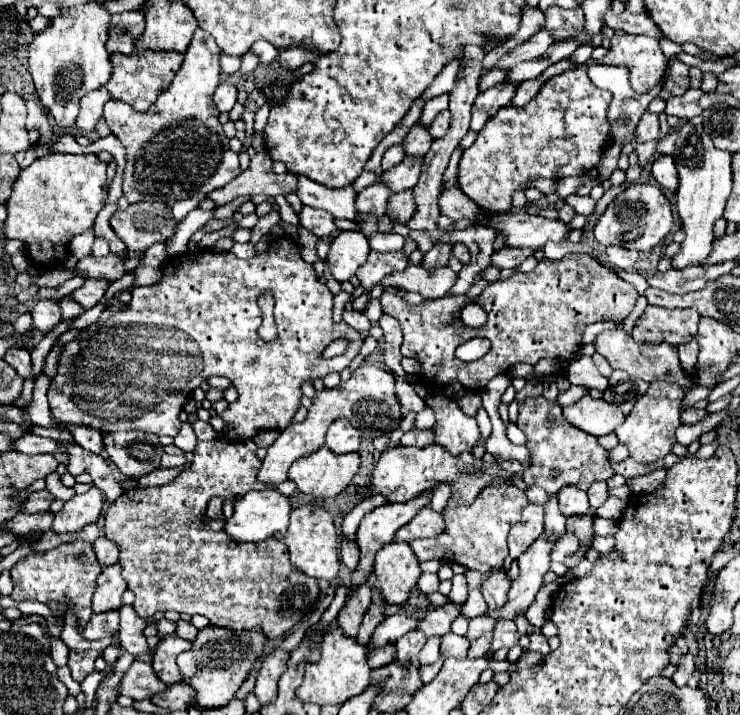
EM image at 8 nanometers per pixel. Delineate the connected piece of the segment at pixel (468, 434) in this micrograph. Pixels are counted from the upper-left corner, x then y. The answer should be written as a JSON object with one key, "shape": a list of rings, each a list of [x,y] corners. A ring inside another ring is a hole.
{"shape":[[[432,393],[426,399],[426,405],[436,413],[436,425],[432,427],[434,443],[452,455],[472,451],[480,435],[476,419],[464,415],[458,403],[444,397],[442,393]]]}

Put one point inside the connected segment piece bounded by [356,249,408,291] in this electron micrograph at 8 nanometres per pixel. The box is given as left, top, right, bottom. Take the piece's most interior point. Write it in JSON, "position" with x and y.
{"position":[378,265]}

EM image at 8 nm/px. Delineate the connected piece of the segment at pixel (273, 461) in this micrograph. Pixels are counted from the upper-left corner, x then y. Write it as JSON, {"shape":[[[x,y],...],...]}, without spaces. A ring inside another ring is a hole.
{"shape":[[[360,365],[350,379],[344,383],[340,383],[334,389],[320,389],[316,391],[316,395],[312,397],[312,405],[308,409],[308,415],[302,423],[292,423],[288,425],[280,437],[274,441],[274,445],[268,447],[268,453],[262,461],[258,479],[262,483],[268,485],[276,485],[286,481],[286,473],[290,469],[290,465],[304,457],[310,455],[312,451],[318,451],[318,447],[324,443],[324,435],[328,425],[334,419],[350,419],[350,423],[360,429],[362,433],[366,433],[368,437],[374,435],[382,435],[382,433],[392,433],[394,429],[398,429],[402,417],[400,417],[400,403],[394,391],[394,377],[390,371],[380,369],[380,367],[372,367],[372,365]]]}

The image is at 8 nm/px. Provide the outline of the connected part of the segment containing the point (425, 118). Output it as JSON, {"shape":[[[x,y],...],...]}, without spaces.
{"shape":[[[440,95],[440,97],[434,97],[430,99],[426,105],[424,105],[424,111],[422,111],[422,117],[420,117],[420,125],[422,127],[430,127],[432,119],[436,117],[436,113],[448,109],[448,95]]]}

